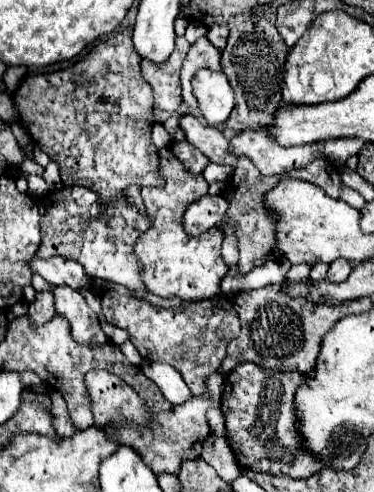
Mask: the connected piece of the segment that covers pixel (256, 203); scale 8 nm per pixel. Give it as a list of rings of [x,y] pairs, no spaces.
[[[238,157],[238,165],[234,169],[234,175],[228,183],[228,191],[230,191],[230,209],[226,219],[234,219],[236,221],[236,235],[238,235],[238,249],[240,249],[240,259],[236,263],[236,271],[240,275],[250,273],[254,267],[260,267],[262,263],[274,259],[282,259],[282,251],[278,249],[278,239],[276,239],[276,225],[278,219],[274,217],[274,213],[270,213],[266,209],[264,197],[270,189],[274,189],[278,185],[282,177],[266,177],[262,175],[256,165],[248,159],[248,157]]]

